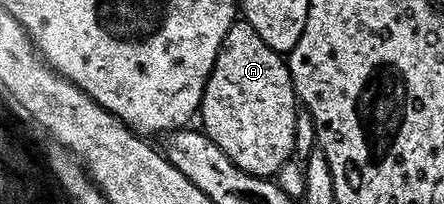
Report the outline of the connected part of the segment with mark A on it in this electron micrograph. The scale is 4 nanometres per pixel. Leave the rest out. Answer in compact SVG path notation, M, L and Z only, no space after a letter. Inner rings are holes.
M234 23L231 31L225 37L225 44L221 46L221 54L217 57L213 74L209 76L209 82L205 84L205 97L201 101L201 108L199 110L199 121L205 124L203 126L205 136L210 137L228 155L230 161L238 169L242 169L243 172L254 177L273 179L276 178L282 167L292 158L289 156L292 155L293 148L297 145L297 109L299 110L299 98L293 88L293 76L290 75L288 64L283 60L282 54L275 52L271 47L267 47L267 43L263 43L263 39L259 39L257 32L249 25Z

